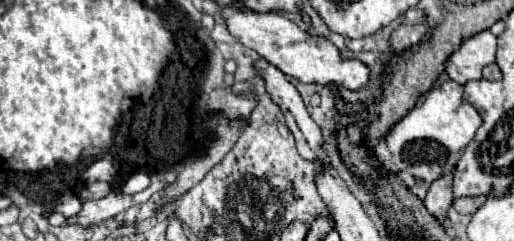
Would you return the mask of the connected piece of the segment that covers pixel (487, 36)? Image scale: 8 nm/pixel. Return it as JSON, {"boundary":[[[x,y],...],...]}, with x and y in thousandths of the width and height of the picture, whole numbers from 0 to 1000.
{"boundary":[[[934,129],[914,162],[899,170],[899,187],[868,245],[864,303],[887,344],[903,353],[907,336],[934,328],[938,286],[949,261],[961,261],[965,237],[965,154],[953,129]]]}

